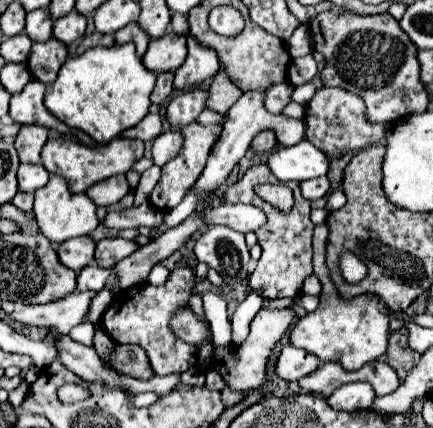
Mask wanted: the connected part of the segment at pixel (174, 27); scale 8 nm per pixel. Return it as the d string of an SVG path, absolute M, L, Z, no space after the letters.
M174 14L174 16L172 16L172 22L170 22L170 30L172 30L174 34L184 34L184 36L186 36L186 34L190 32L186 16L184 16L184 14L182 14L182 16Z

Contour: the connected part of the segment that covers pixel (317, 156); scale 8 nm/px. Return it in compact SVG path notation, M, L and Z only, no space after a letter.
M302 140L300 144L288 148L284 146L276 148L268 158L268 166L280 182L288 182L288 180L302 182L308 178L326 176L330 170L330 160L314 144Z

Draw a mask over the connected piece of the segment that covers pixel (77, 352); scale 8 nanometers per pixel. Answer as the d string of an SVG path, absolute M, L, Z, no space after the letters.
M60 334L58 340L54 340L54 348L58 350L58 360L80 378L104 384L110 384L110 380L114 380L114 376L110 376L110 372L106 372L106 366L98 360L94 348L70 340L68 334Z

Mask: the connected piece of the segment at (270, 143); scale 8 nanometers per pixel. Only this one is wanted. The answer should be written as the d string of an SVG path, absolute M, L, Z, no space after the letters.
M270 130L256 134L256 138L252 140L252 150L256 154L270 154L274 148L276 148L276 136Z

